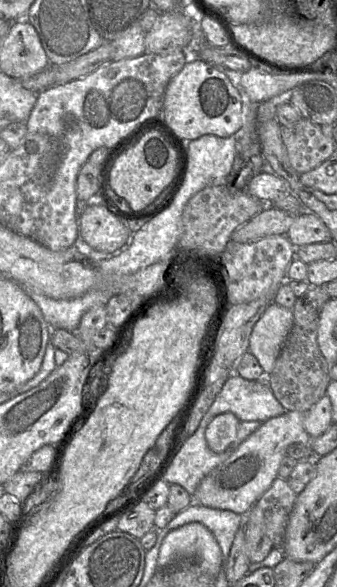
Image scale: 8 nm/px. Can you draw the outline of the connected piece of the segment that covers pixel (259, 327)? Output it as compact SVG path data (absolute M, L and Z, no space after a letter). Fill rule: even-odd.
M271 303L256 322L250 335L248 351L271 374L282 346L294 325L292 309Z

